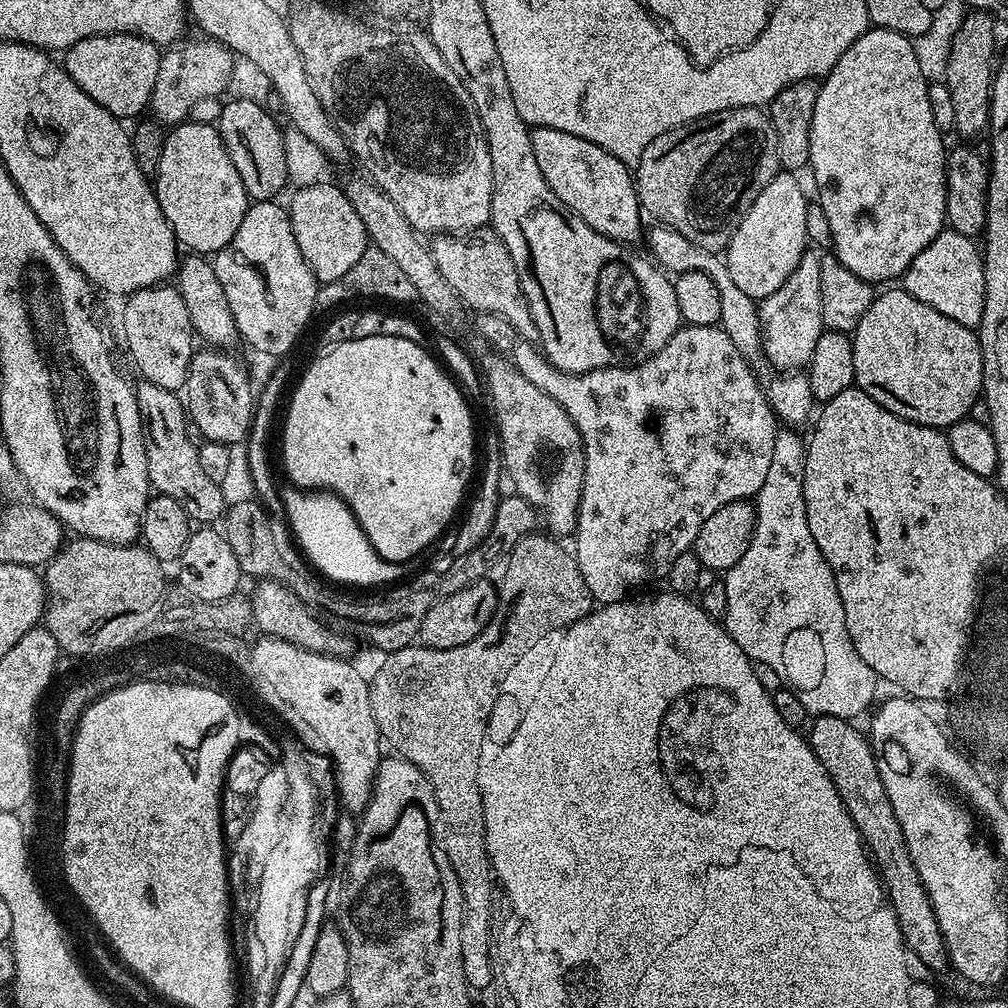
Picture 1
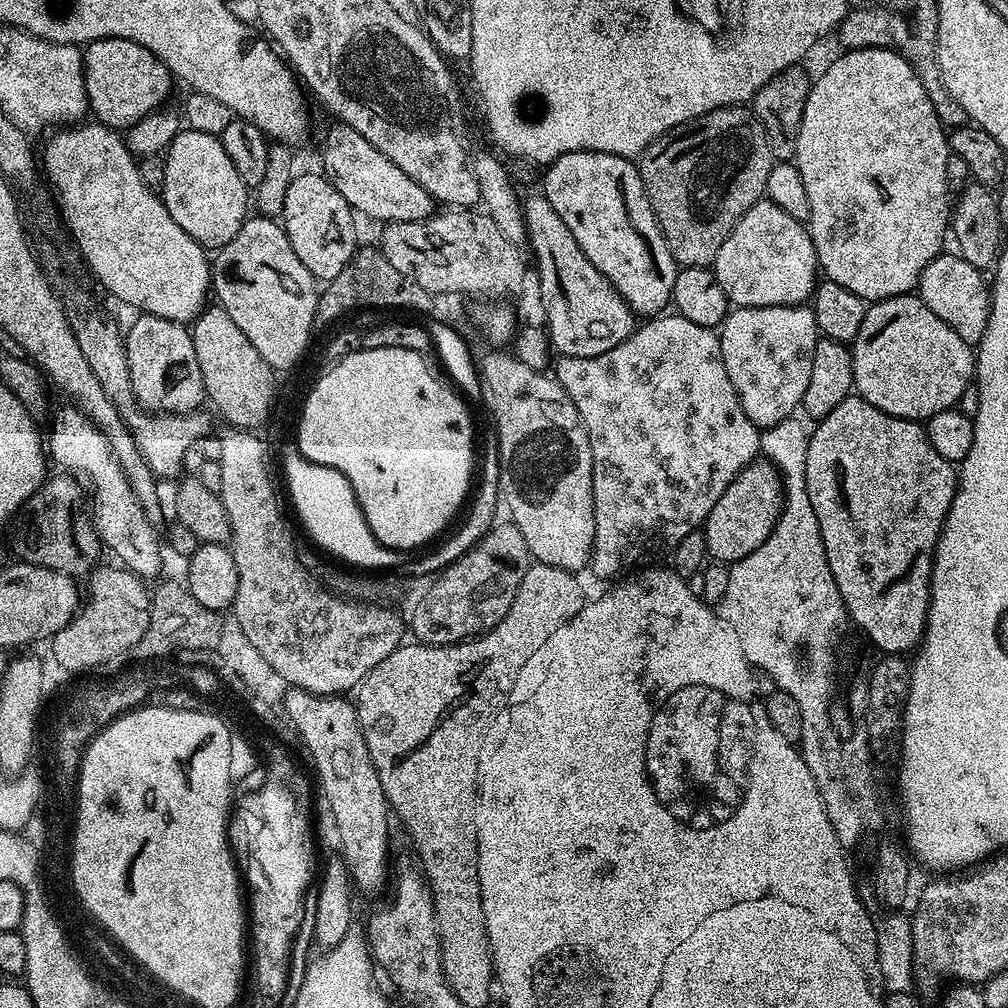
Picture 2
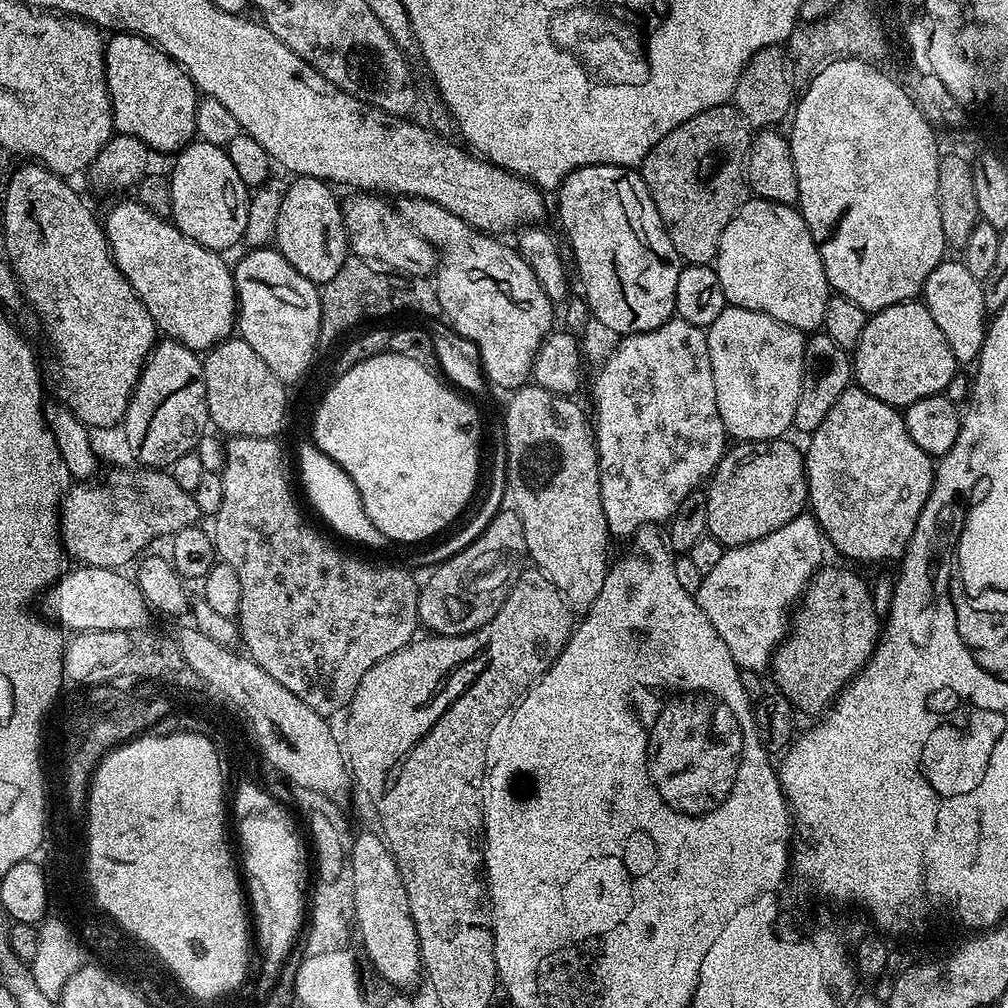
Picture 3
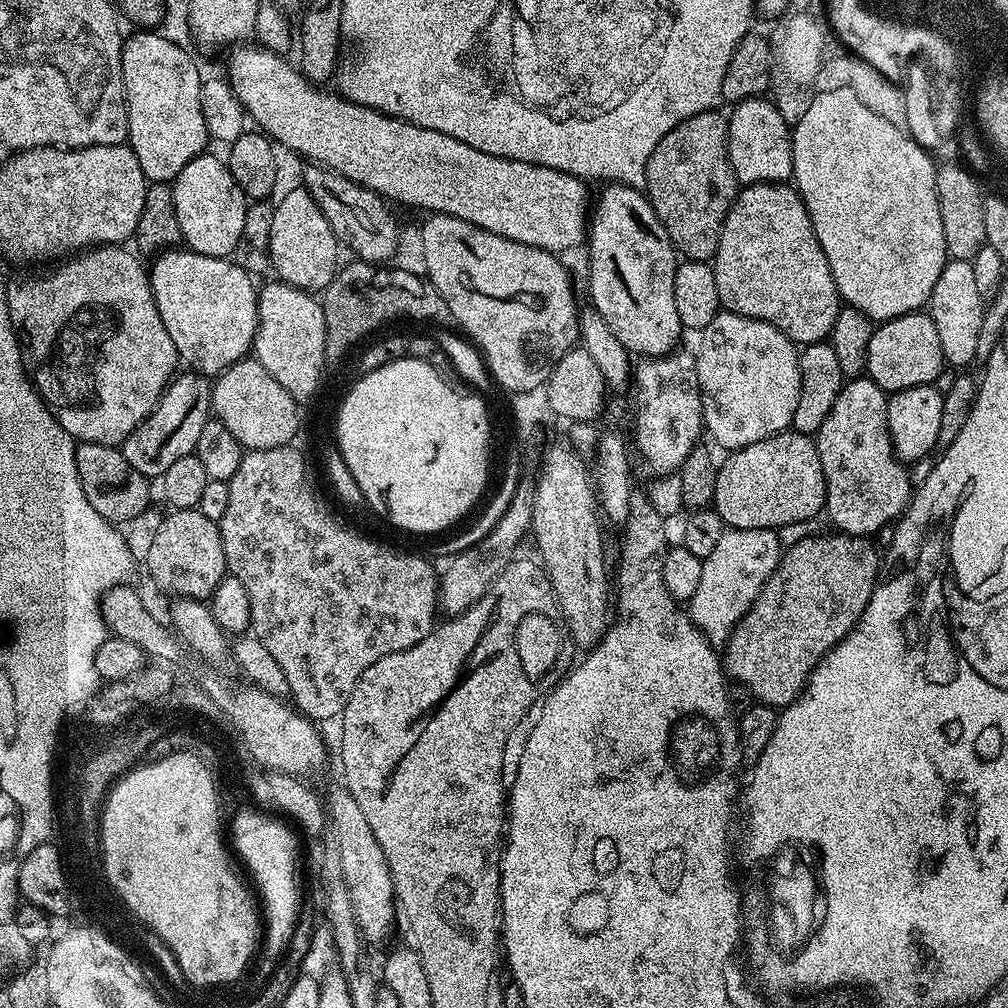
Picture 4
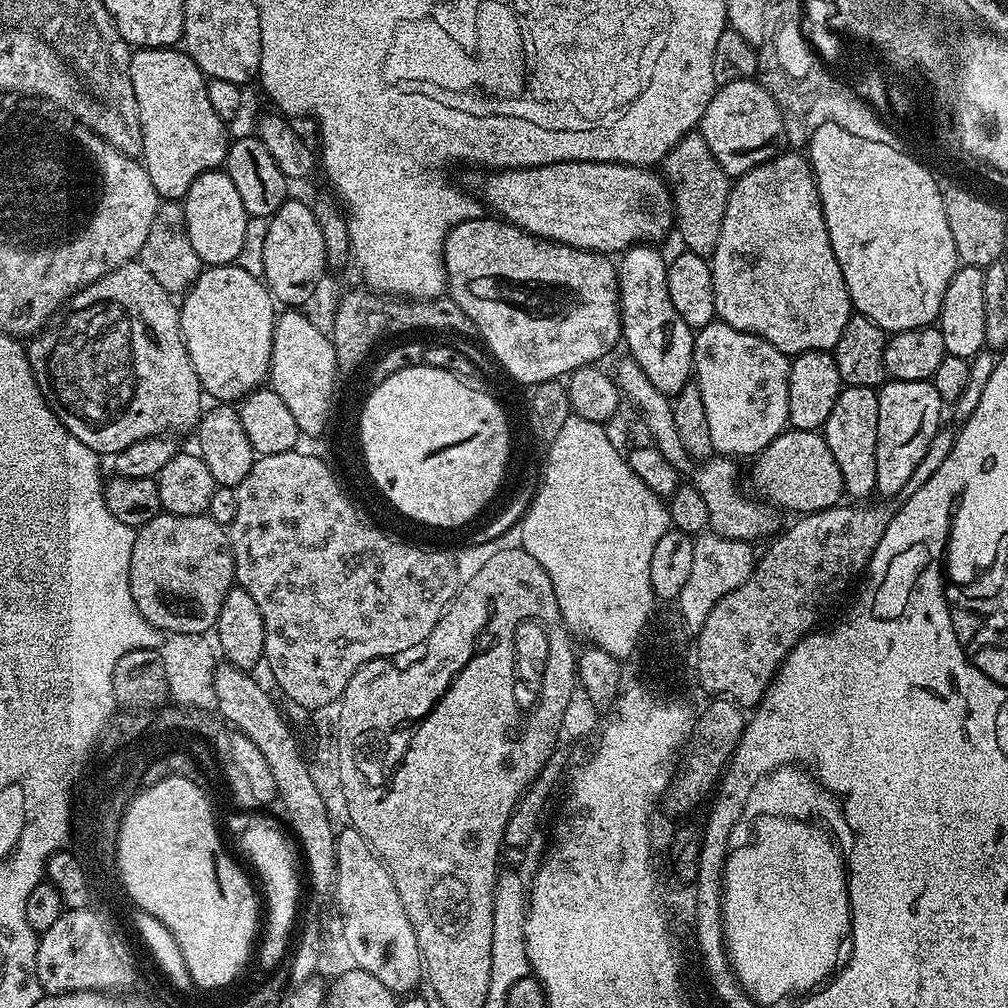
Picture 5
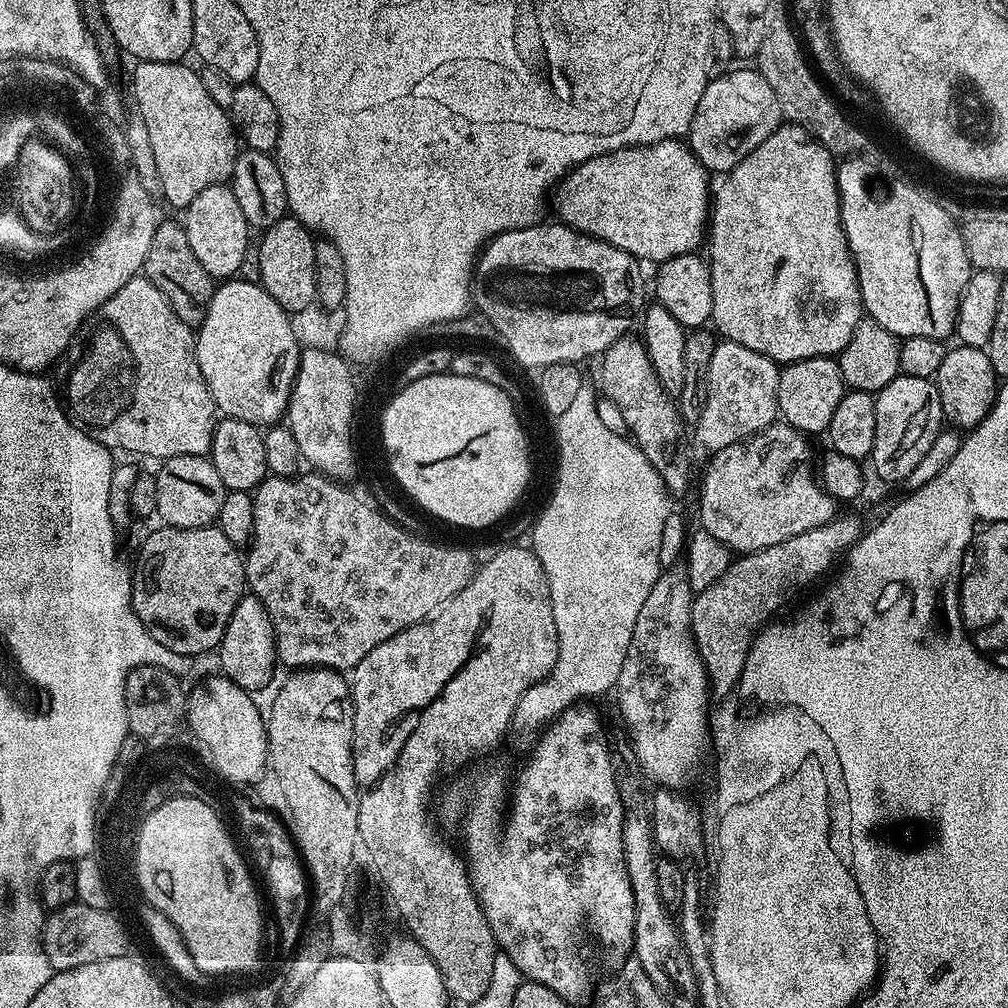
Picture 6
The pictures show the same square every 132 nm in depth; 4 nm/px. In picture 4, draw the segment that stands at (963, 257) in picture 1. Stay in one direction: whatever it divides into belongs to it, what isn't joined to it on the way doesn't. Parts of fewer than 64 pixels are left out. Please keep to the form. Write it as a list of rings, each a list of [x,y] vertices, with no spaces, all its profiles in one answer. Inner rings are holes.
[[[949,259],[926,305],[929,318],[938,330],[938,343],[942,346],[945,365],[956,370],[964,370],[968,363],[976,360],[977,339],[981,333],[986,301],[978,294],[974,279],[974,266],[971,260]]]

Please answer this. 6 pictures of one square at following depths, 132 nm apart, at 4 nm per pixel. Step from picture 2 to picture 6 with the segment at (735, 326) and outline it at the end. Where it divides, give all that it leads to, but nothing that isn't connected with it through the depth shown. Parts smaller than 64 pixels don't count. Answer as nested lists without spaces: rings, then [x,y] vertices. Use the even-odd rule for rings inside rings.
[[[721,339],[716,345],[714,354],[710,354],[707,381],[708,393],[706,406],[700,415],[700,421],[694,426],[696,440],[708,451],[708,454],[721,452],[726,446],[734,446],[739,440],[747,440],[757,432],[763,432],[771,424],[777,423],[780,407],[778,406],[778,378],[780,368],[776,361],[768,356],[758,354],[758,350],[746,350],[738,342]]]

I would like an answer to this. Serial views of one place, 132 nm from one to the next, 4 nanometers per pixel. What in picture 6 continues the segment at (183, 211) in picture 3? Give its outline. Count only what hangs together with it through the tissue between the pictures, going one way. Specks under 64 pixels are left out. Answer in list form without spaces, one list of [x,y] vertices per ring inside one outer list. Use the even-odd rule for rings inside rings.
[[[215,184],[202,190],[202,194],[198,194],[198,198],[188,204],[182,223],[186,238],[190,238],[190,250],[194,250],[194,258],[202,262],[202,270],[206,270],[213,278],[232,278],[239,273],[242,258],[246,258],[246,250],[250,246],[250,226],[231,187]]]

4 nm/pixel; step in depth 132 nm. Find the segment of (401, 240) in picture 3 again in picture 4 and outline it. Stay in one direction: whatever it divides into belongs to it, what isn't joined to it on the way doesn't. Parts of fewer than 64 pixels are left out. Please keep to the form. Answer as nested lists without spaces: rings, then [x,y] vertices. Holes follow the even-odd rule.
[[[313,163],[307,167],[302,187],[314,198],[314,202],[318,202],[318,210],[326,214],[326,222],[330,222],[330,230],[334,230],[337,241],[343,247],[345,244],[357,261],[390,259],[400,244],[400,232],[396,229],[396,220],[384,197],[330,168]]]

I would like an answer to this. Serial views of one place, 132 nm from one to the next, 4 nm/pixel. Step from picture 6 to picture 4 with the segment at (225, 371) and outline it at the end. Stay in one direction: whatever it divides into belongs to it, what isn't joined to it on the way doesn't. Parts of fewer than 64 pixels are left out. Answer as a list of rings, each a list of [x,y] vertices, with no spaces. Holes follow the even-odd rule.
[[[165,250],[150,264],[150,283],[158,314],[162,314],[162,326],[174,341],[177,357],[185,365],[208,378],[225,372],[231,364],[245,359],[253,351],[258,318],[258,288],[252,285],[253,277],[242,266],[222,256],[203,256],[191,250]]]

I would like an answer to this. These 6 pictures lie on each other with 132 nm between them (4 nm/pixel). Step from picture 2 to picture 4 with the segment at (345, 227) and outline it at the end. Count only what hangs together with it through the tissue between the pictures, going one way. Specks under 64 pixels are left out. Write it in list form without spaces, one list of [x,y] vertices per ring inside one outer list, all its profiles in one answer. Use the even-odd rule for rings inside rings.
[[[302,186],[292,188],[274,204],[274,222],[270,225],[271,271],[277,272],[285,284],[304,292],[323,293],[337,274],[336,248],[338,241],[326,214],[318,210],[318,202]]]

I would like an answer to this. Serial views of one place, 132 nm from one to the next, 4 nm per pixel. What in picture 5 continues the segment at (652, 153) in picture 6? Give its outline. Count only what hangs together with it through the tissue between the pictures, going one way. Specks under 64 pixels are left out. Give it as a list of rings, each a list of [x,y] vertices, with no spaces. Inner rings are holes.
[[[571,160],[557,164],[537,164],[535,168],[505,168],[493,171],[484,180],[485,205],[493,208],[499,219],[541,236],[544,240],[557,240],[559,244],[569,244],[584,248],[588,252],[605,254],[623,253],[625,250],[645,242],[660,242],[664,235],[674,228],[672,194],[664,183],[663,175],[648,168],[638,168],[634,164],[607,164],[589,160]]]

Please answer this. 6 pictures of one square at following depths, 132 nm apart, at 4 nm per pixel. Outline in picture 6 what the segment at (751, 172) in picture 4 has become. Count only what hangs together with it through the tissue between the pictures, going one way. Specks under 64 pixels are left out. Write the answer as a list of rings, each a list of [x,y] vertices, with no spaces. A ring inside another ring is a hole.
[[[751,67],[738,68],[708,81],[698,102],[698,110],[694,110],[694,118],[690,122],[690,130],[686,137],[687,147],[696,155],[697,160],[713,173],[731,172],[734,165],[742,162],[742,158],[746,158],[746,154],[750,154],[759,144],[766,142],[766,138],[770,138],[770,134],[782,124],[778,101],[766,79]]]

